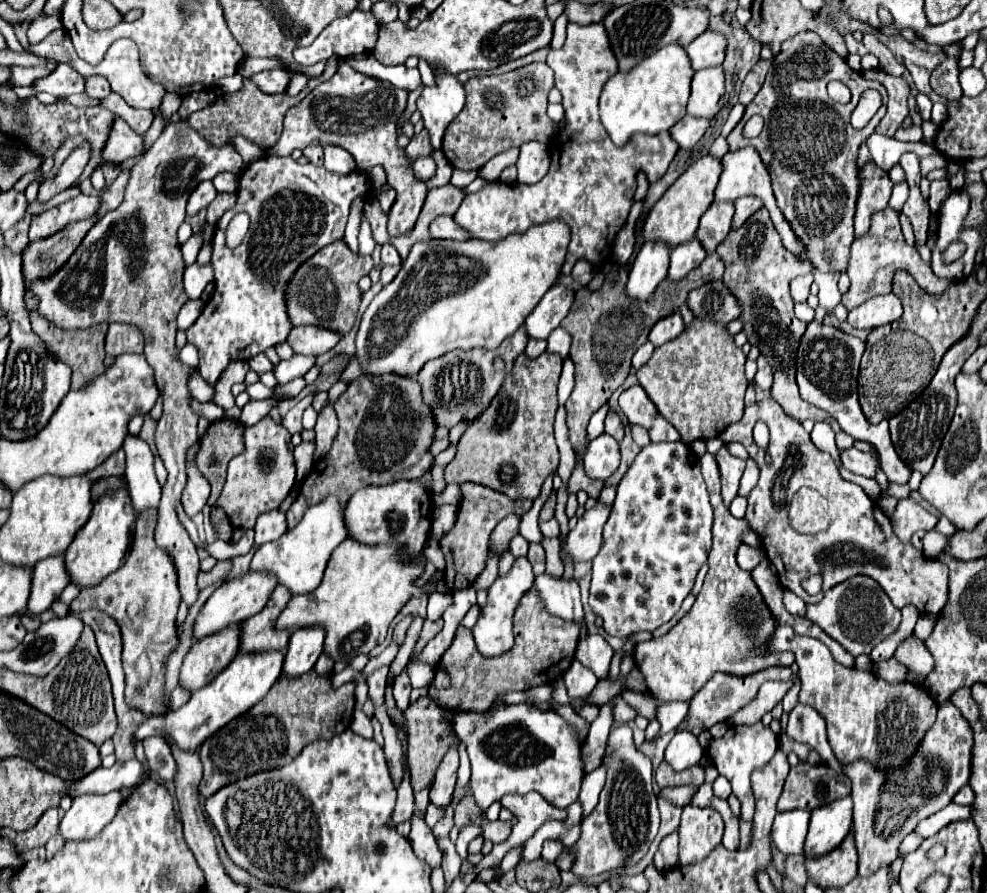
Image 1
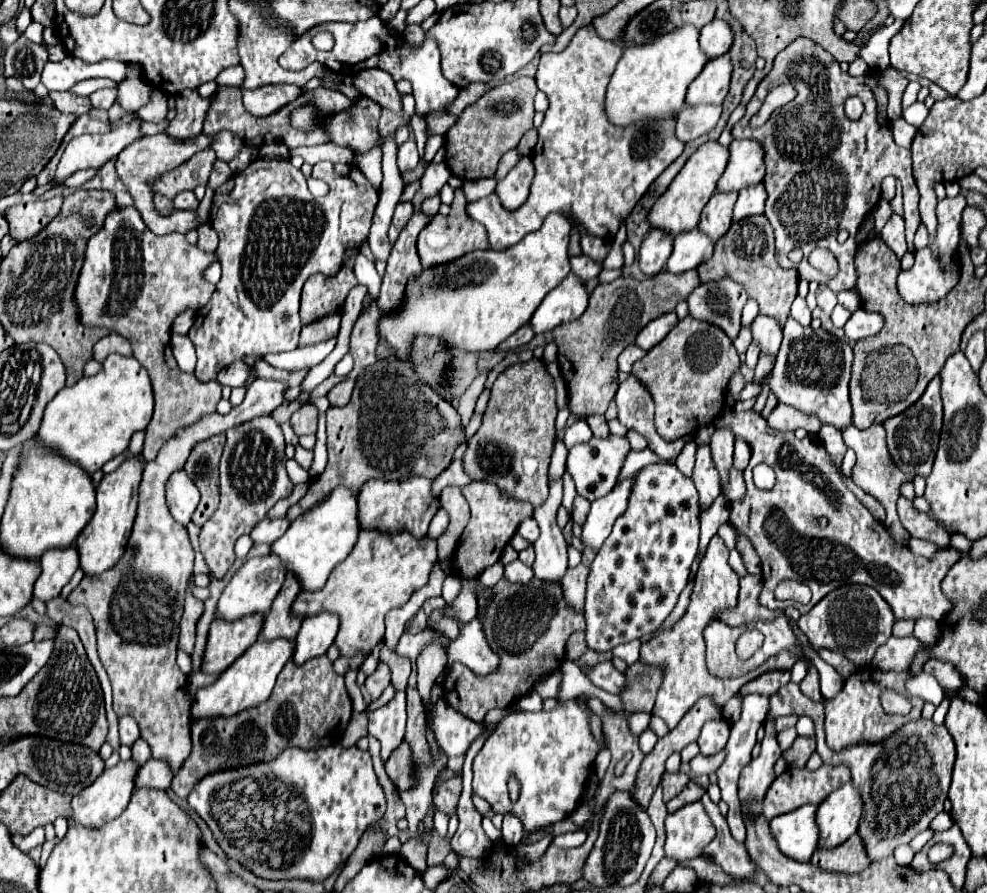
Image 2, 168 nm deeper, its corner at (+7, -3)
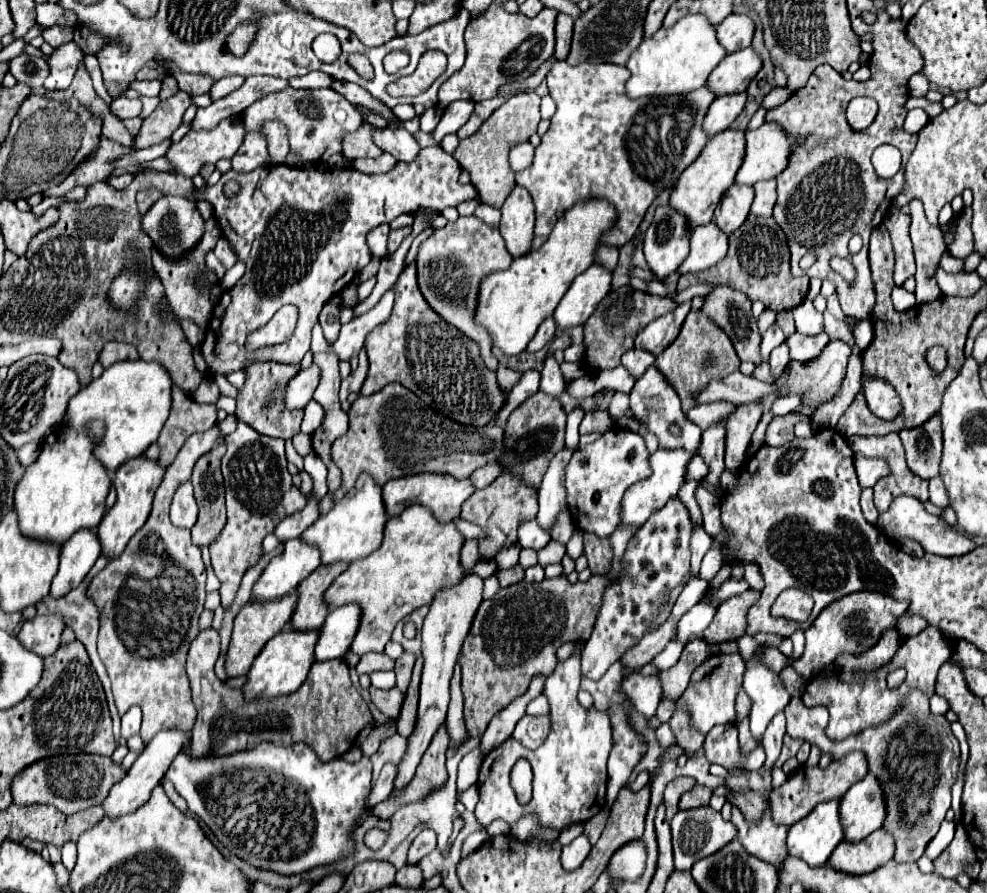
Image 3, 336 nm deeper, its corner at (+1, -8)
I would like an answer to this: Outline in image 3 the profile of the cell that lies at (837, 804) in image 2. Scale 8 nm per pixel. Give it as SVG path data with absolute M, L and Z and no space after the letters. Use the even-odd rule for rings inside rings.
M874 774L856 782L842 796L842 826L848 842L864 840L868 834L884 826L886 804L884 790Z

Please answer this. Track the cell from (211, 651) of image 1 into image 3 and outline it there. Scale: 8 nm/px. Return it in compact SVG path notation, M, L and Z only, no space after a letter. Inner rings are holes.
M292 592L292 594L286 594L286 596L270 600L270 602L258 602L256 600L256 602L248 602L246 606L242 606L242 610L238 612L238 616L234 620L234 632L232 632L232 640L230 640L230 648L228 648L228 656L226 656L228 676L248 674L254 658L260 654L264 644L272 636L282 632L284 626L290 622L296 602L298 602L298 596L296 596L296 592Z

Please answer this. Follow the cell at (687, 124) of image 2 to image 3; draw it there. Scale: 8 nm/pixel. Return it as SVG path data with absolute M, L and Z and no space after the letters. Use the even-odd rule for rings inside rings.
M746 92L718 96L712 102L712 106L704 118L704 130L708 132L708 136L714 136L714 134L726 130L738 118L738 114L744 110L744 104L746 104Z

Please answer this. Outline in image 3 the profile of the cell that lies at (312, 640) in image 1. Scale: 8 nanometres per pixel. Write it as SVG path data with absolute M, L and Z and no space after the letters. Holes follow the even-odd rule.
M346 604L334 608L320 630L320 640L316 644L316 660L322 662L342 658L344 652L348 652L358 632L358 626L360 626L360 606Z

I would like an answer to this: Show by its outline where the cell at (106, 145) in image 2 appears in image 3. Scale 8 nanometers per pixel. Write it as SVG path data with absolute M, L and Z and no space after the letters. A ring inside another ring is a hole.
M176 92L172 98L162 100L158 108L144 120L140 134L134 138L134 148L150 148L174 134L174 130L182 124L182 116L186 108L192 104L190 94Z

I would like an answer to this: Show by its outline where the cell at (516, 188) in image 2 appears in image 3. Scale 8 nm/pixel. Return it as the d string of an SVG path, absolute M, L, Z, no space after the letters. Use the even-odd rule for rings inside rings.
M516 186L500 212L500 234L506 242L506 250L512 258L528 254L534 238L534 202L528 190Z

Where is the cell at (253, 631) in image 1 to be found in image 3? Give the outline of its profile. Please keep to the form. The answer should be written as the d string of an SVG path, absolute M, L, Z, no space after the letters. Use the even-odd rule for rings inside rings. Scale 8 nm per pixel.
M334 562L334 564L322 564L318 570L314 570L298 588L298 604L294 610L294 616L290 620L292 628L296 630L316 630L324 624L328 616L328 606L324 604L324 592L334 582L338 574L342 574L348 568L348 562Z

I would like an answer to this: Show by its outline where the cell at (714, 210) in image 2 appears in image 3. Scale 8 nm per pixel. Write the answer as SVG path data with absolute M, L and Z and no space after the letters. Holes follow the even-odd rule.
M732 184L720 202L720 214L716 224L726 234L732 234L748 216L754 200L754 188L744 184Z

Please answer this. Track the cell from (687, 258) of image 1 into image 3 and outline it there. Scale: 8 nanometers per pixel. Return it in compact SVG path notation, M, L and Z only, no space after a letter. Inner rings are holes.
M716 222L696 226L690 238L690 254L680 270L706 270L720 262L728 252L728 236L716 226Z

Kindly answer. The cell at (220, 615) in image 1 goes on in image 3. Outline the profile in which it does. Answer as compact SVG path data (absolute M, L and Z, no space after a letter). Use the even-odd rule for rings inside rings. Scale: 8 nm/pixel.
M294 538L286 542L286 550L272 558L260 580L254 584L256 600L272 600L286 596L298 588L298 584L308 578L320 566L320 550L312 544Z

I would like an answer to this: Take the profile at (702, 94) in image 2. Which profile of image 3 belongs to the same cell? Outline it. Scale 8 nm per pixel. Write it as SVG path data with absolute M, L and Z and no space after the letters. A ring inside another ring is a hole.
M742 48L738 52L728 54L710 74L706 86L716 94L734 94L744 92L750 80L760 72L762 60L752 48Z

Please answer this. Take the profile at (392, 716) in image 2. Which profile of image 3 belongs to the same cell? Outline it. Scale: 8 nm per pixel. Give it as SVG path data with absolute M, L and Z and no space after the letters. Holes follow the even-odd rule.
M388 764L388 766L382 768L380 778L372 786L372 790L370 790L370 794L364 802L364 808L372 808L372 806L376 806L376 804L380 804L388 798L388 794L392 792L392 778L396 778L396 766Z

